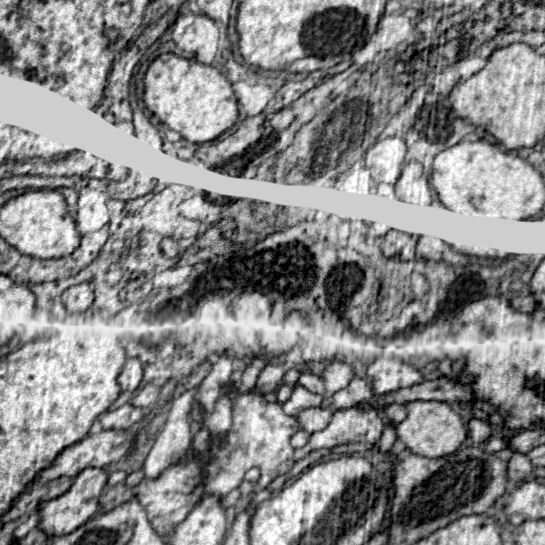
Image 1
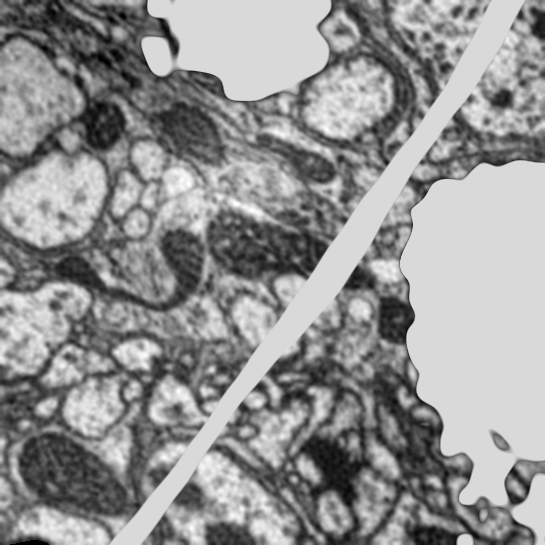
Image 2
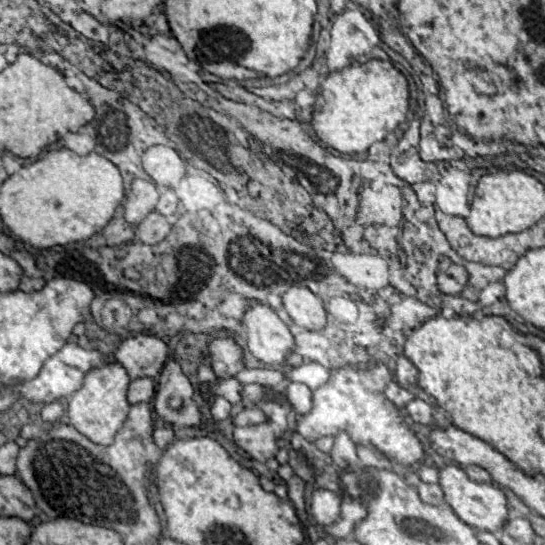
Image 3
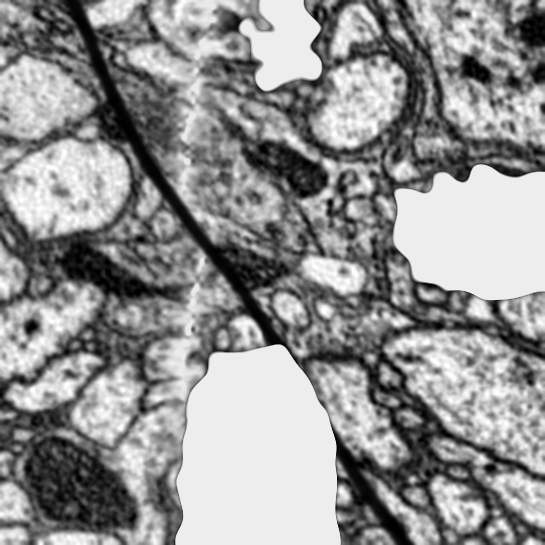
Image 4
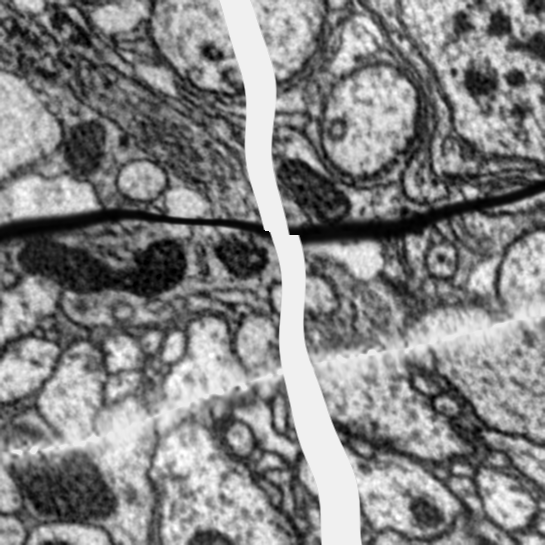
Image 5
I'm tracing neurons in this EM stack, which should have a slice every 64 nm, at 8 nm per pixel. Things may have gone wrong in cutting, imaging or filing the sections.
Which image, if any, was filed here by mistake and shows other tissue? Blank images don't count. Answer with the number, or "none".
none

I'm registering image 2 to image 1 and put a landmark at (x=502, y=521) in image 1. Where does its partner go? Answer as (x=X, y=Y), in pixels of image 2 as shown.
(x=14, y=507)

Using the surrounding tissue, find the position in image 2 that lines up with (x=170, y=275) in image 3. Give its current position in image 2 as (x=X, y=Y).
(x=158, y=271)

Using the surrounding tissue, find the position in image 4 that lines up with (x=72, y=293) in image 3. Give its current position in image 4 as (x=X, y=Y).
(x=80, y=292)

